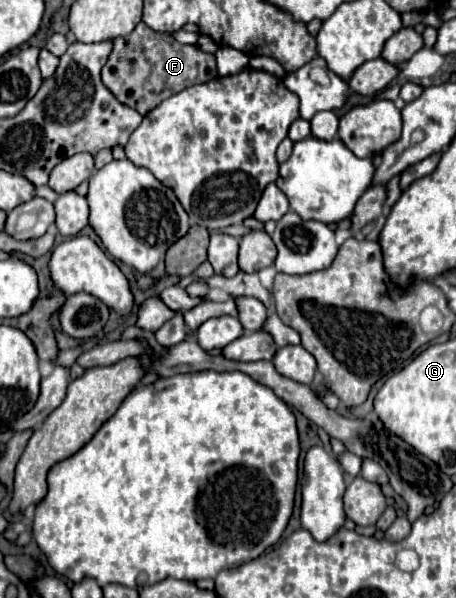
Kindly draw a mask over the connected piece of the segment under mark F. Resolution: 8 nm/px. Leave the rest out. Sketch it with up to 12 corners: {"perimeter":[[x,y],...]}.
{"perimeter":[[140,22],[102,82],[142,116],[218,76],[214,54]]}

